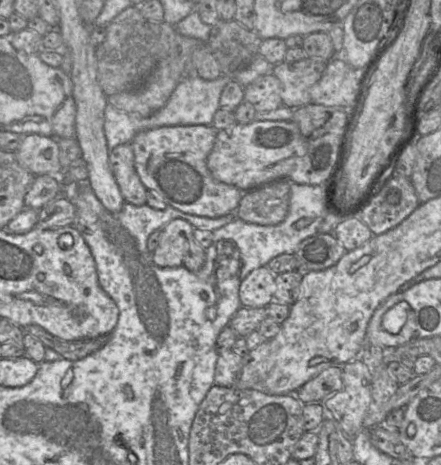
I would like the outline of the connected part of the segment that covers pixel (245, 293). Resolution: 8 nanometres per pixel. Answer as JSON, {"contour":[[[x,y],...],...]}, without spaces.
{"contour":[[[266,266],[253,270],[241,283],[239,299],[242,307],[262,308],[274,301],[274,275]]]}

